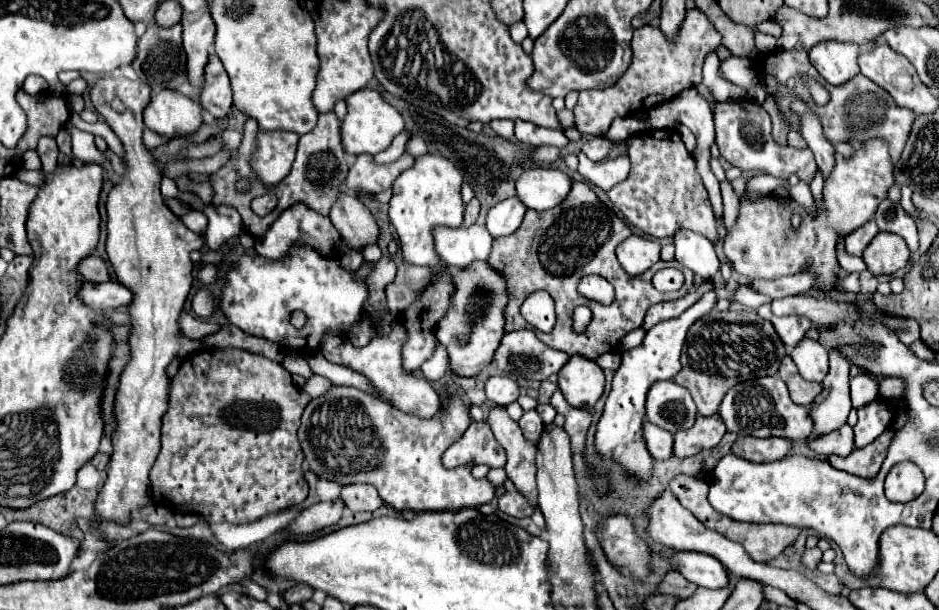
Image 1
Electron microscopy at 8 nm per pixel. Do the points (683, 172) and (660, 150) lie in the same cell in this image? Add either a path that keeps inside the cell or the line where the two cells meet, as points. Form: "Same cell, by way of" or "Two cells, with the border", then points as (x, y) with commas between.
Same cell, by way of (668, 165)

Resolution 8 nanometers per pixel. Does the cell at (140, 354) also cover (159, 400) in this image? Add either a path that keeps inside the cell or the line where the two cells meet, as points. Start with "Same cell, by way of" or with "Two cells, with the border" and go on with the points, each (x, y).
Same cell, by way of (140, 391)

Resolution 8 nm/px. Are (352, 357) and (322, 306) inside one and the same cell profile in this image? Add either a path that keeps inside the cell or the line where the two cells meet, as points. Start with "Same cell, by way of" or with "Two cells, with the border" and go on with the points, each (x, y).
Two cells, with the border (319, 350), (324, 335), (328, 333), (333, 333), (336, 335), (345, 335), (346, 337), (348, 337)

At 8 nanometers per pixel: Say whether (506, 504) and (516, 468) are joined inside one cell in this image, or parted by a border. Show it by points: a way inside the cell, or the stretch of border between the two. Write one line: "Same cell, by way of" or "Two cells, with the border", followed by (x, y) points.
Two cells, with the border (508, 477), (512, 480), (512, 483), (517, 487), (517, 490), (521, 494), (523, 494), (525, 500), (530, 500), (532, 503), (536, 504)

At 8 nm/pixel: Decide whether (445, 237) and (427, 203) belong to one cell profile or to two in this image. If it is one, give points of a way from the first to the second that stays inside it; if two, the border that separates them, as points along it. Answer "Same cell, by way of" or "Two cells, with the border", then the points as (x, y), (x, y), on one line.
Two cells, with the border (444, 267), (444, 264), (439, 260), (439, 256), (435, 252), (432, 235), (433, 228), (435, 226), (460, 228), (462, 225)

